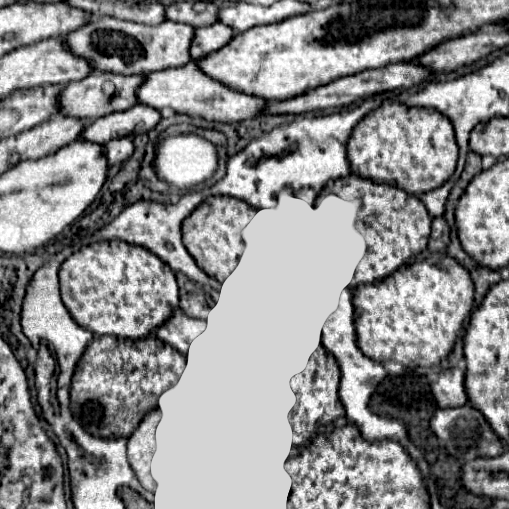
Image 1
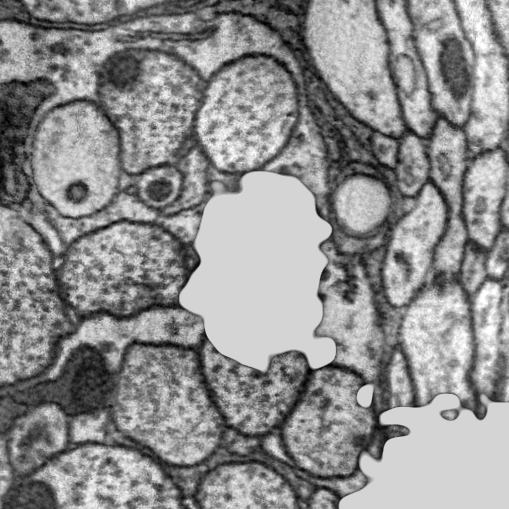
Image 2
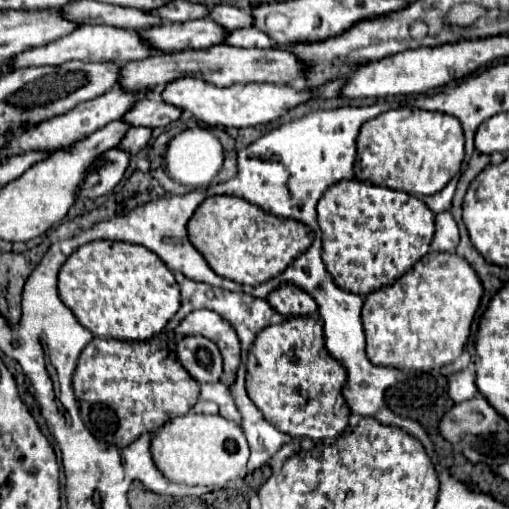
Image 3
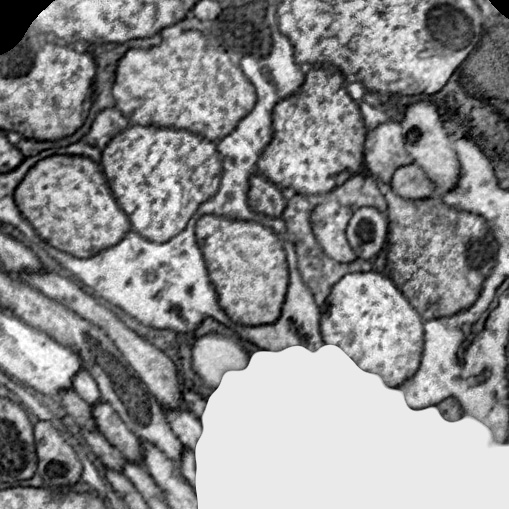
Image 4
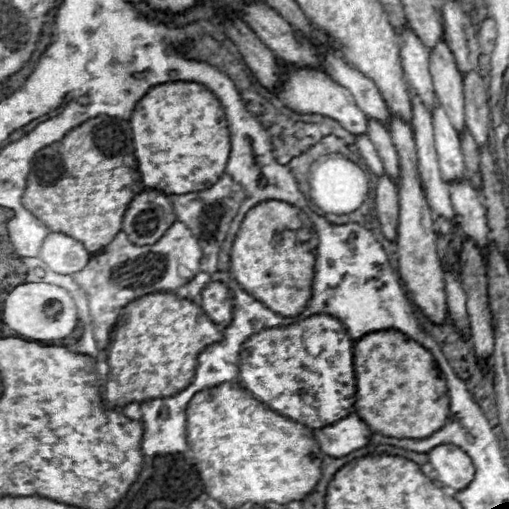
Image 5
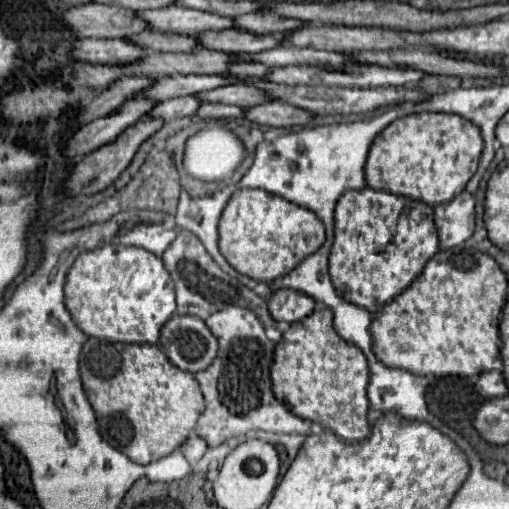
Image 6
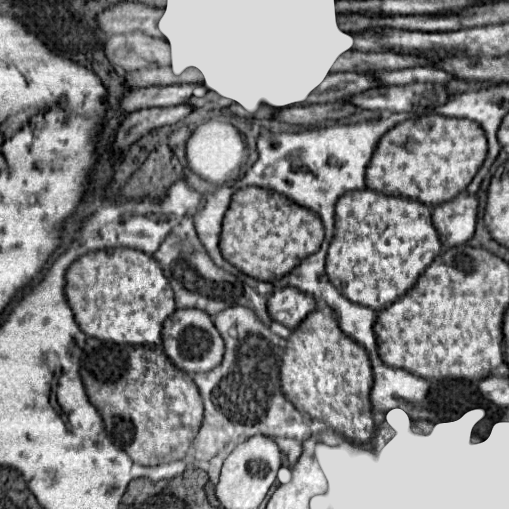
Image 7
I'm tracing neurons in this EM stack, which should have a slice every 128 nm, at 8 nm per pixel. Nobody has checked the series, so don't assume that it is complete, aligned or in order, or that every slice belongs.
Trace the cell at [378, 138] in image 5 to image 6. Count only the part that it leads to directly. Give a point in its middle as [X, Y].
[246, 97]

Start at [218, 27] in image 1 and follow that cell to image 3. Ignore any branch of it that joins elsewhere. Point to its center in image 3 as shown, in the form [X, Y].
[249, 37]

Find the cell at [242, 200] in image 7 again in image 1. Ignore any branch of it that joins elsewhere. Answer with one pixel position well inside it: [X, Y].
[234, 243]

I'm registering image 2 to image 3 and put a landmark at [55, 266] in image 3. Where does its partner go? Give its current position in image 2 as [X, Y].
[281, 56]

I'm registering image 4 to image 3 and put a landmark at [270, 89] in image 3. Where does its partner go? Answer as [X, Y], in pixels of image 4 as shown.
[122, 354]

